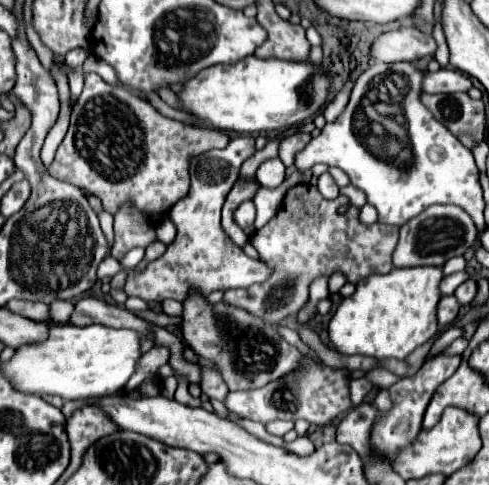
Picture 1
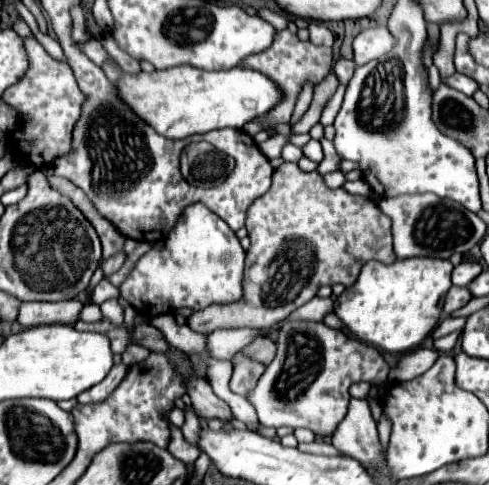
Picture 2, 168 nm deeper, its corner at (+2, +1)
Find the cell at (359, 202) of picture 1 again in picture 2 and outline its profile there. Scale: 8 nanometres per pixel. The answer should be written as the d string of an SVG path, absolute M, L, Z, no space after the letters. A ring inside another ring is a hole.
M359 179L359 181L355 181L355 183L347 181L343 187L345 187L347 191L351 191L351 193L357 193L357 195L371 195L371 187L369 187L363 179Z

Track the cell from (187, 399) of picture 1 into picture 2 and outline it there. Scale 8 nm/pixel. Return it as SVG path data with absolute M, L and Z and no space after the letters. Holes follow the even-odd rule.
M186 406L184 409L185 422L181 431L183 431L183 437L187 443L191 445L197 445L197 431L201 431L201 423L199 423L199 417L193 413L191 406Z

